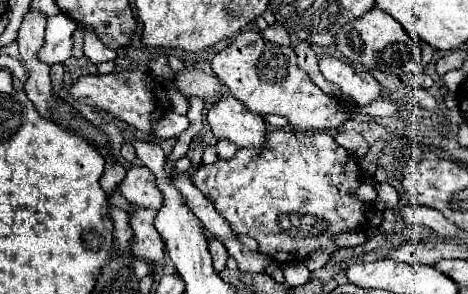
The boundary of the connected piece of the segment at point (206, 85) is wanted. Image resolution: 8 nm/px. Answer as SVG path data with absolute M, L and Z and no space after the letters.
M182 69L182 73L176 75L176 87L182 91L182 95L202 97L204 101L216 101L222 93L222 85L214 75L188 69Z

